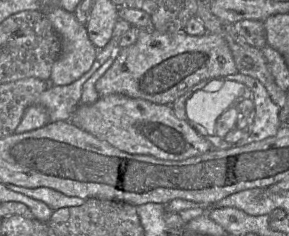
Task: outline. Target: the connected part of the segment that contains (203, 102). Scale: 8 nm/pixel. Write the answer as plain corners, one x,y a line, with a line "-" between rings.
210,78
200,89
195,90
185,104
189,120
201,125
209,135
215,135
218,117
237,99
252,98
246,85
224,78

